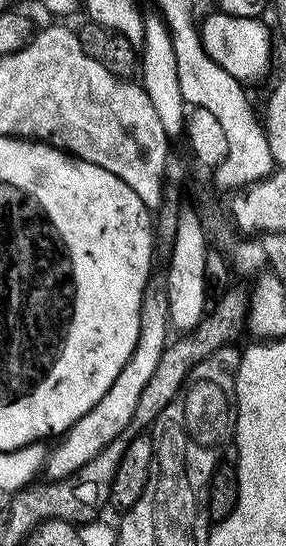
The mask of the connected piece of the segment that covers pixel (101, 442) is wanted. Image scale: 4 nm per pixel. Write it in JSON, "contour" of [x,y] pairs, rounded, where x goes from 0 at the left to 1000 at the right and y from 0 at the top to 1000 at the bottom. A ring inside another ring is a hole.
{"contour":[[[535,509],[510,524],[503,546],[493,551],[486,623],[476,626],[458,659],[434,668],[430,679],[416,681],[416,689],[360,731],[217,797],[199,819],[182,819],[157,848],[157,864],[168,864],[161,870],[175,877],[231,875],[241,868],[255,868],[290,850],[329,841],[374,813],[399,810],[406,802],[427,800],[448,789],[490,720],[528,696],[528,687],[556,667],[556,654],[566,652],[587,628],[584,604],[591,606],[587,538],[573,518],[559,511]]]}

